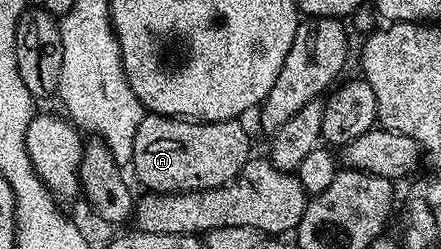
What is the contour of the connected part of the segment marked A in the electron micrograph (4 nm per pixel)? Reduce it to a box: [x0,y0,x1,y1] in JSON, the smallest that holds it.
[130,114,253,193]

